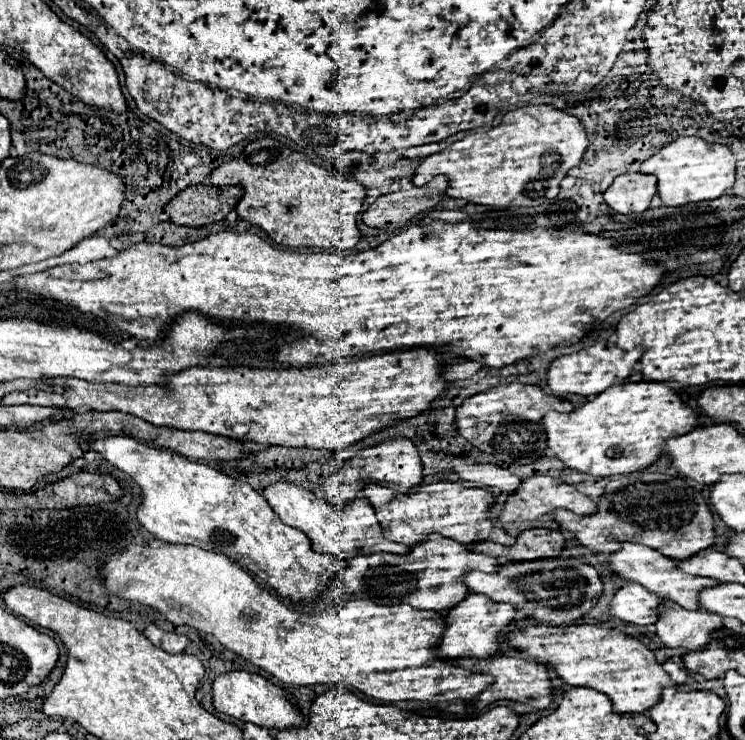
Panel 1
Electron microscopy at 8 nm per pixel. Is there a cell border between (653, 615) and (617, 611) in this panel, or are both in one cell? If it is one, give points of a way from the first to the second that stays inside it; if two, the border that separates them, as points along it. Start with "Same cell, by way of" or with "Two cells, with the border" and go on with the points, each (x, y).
Same cell, by way of (650, 612)

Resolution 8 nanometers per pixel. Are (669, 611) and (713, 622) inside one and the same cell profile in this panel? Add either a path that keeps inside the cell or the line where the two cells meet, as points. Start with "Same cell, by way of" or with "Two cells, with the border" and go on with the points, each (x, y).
Same cell, by way of (691, 625)

